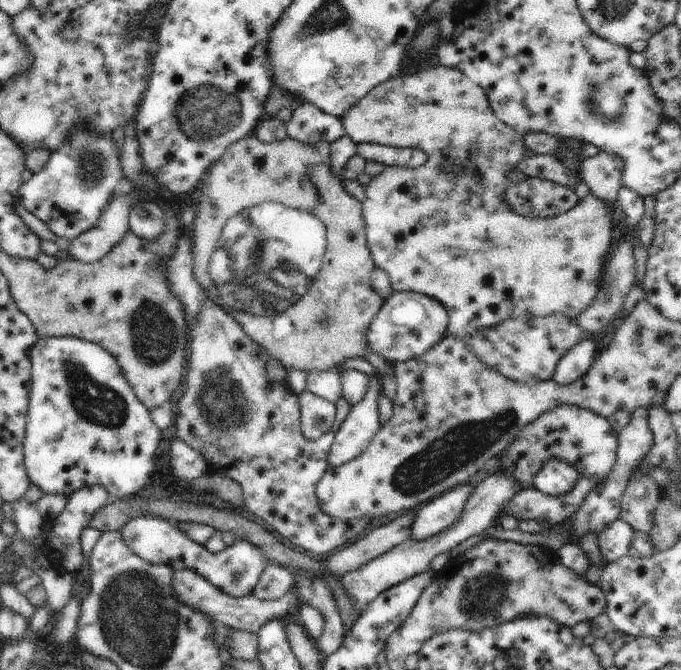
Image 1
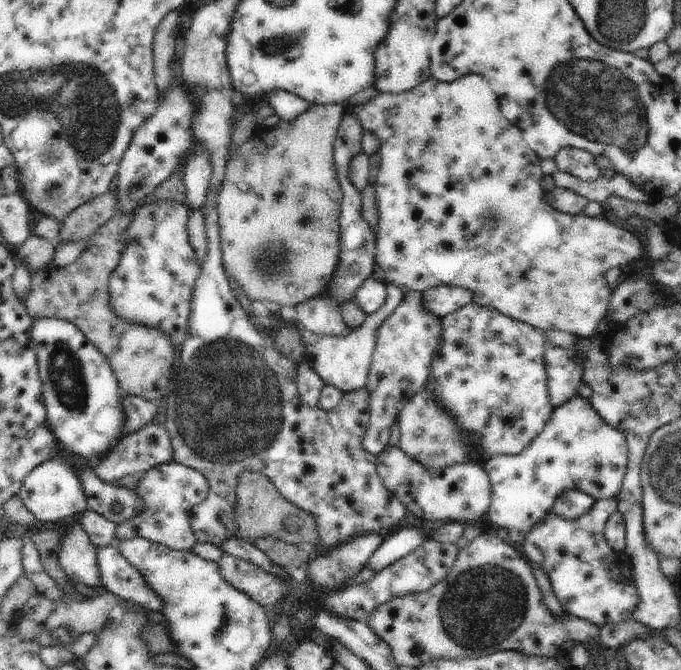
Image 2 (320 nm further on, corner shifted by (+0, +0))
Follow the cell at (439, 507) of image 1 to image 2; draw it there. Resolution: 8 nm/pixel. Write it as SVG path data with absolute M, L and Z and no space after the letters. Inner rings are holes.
M404 528L396 530L372 553L367 567L375 573L389 567L393 562L404 558L409 552L416 550L425 540L420 528Z

